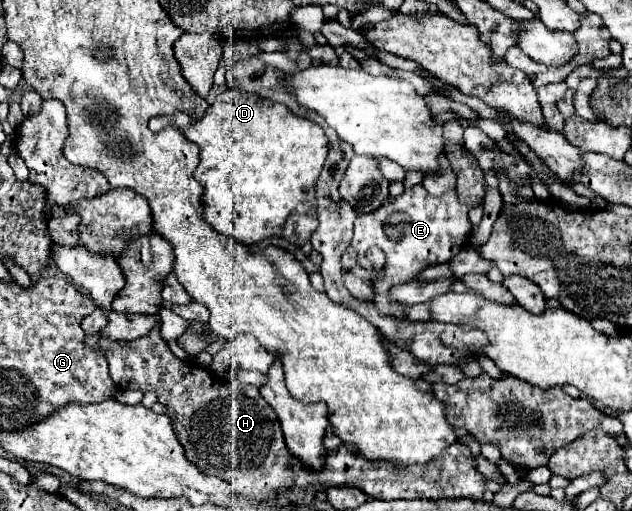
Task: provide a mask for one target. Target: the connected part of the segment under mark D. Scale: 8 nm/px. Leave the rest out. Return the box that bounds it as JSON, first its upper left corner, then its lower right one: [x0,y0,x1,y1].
[150,89,328,247]

